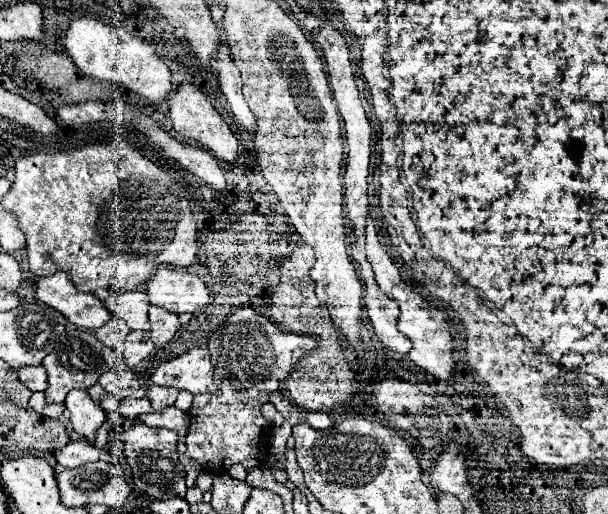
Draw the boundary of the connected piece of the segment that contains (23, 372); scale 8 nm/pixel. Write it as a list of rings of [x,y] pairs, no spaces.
[[[43,366],[19,368],[17,374],[19,374],[19,380],[21,380],[31,392],[45,392],[45,388],[47,388],[47,372],[45,372]]]

